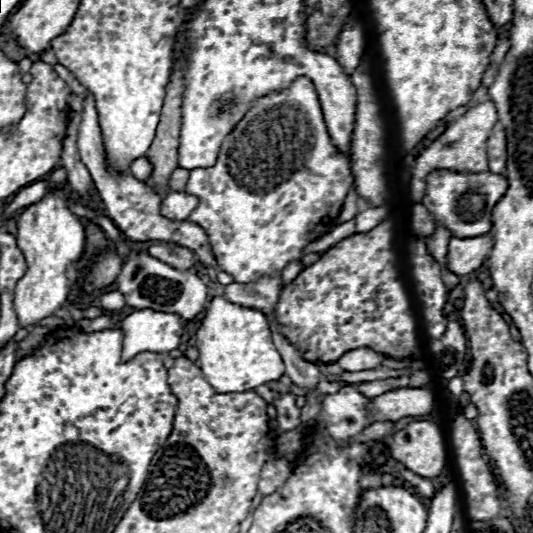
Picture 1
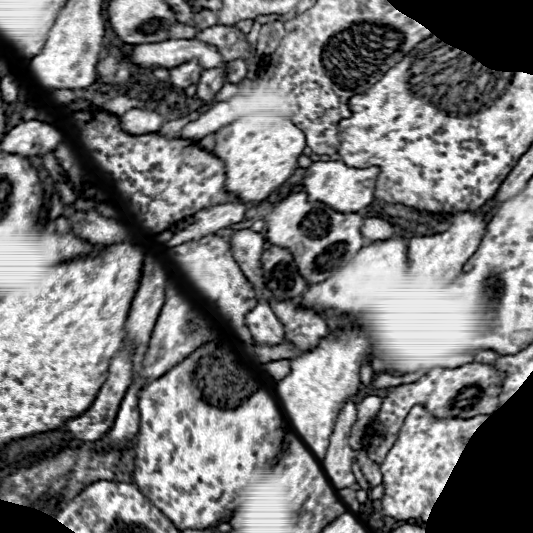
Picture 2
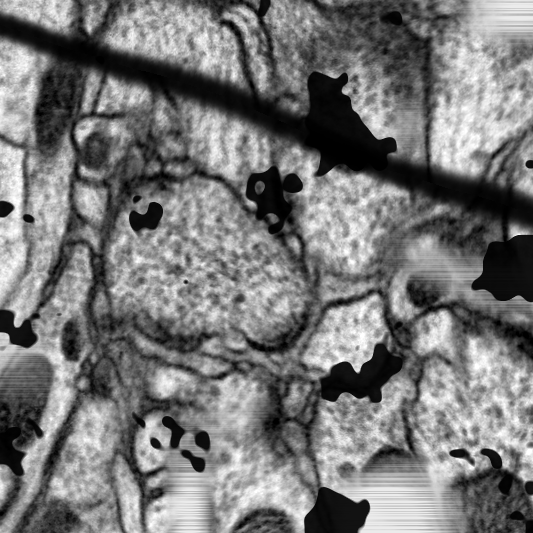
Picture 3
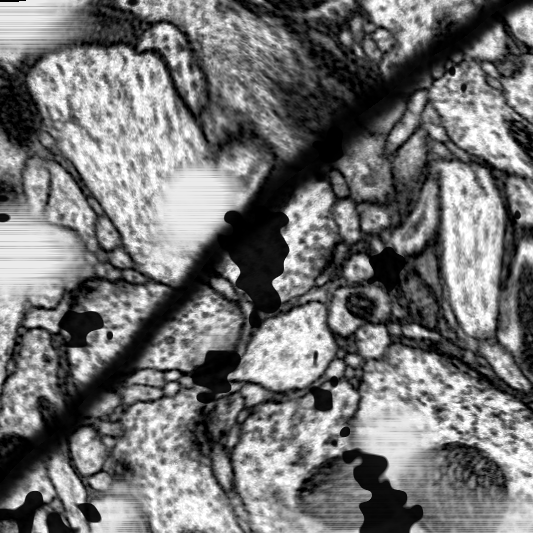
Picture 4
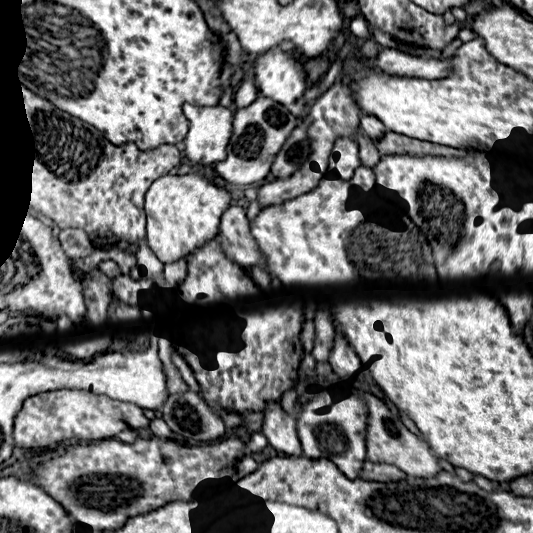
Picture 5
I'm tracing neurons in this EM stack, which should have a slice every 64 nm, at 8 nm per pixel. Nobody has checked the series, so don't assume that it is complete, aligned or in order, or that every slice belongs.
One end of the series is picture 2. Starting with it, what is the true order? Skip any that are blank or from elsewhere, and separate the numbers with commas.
2, 5, 1, 3, 4

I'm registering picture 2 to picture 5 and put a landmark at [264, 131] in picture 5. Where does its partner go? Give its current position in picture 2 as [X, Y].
[323, 242]

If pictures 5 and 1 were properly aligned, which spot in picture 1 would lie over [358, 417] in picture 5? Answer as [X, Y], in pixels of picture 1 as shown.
[444, 174]

